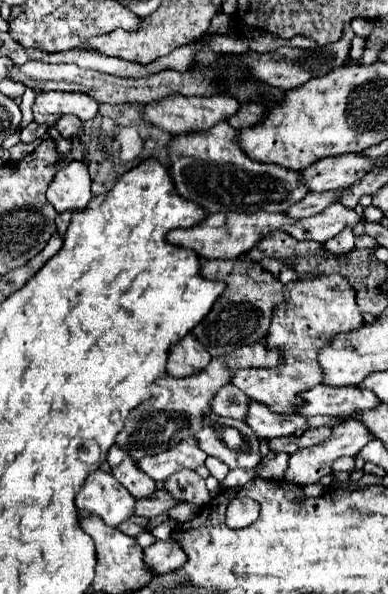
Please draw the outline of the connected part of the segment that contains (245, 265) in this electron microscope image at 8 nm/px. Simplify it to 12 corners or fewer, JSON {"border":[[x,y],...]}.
{"border":[[248,255],[204,259],[226,291],[192,331],[212,357],[264,341],[280,279]]}

